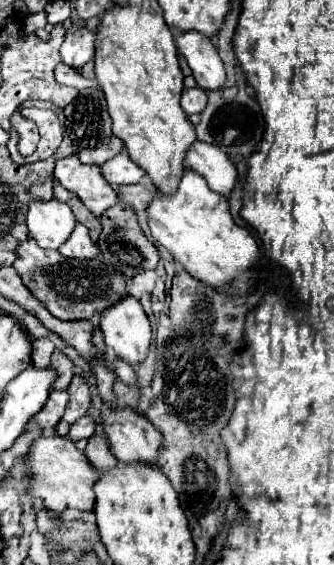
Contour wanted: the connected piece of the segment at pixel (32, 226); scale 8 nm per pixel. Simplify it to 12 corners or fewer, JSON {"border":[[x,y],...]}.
{"border":[[59,200],[33,202],[29,236],[57,250],[77,220]]}

